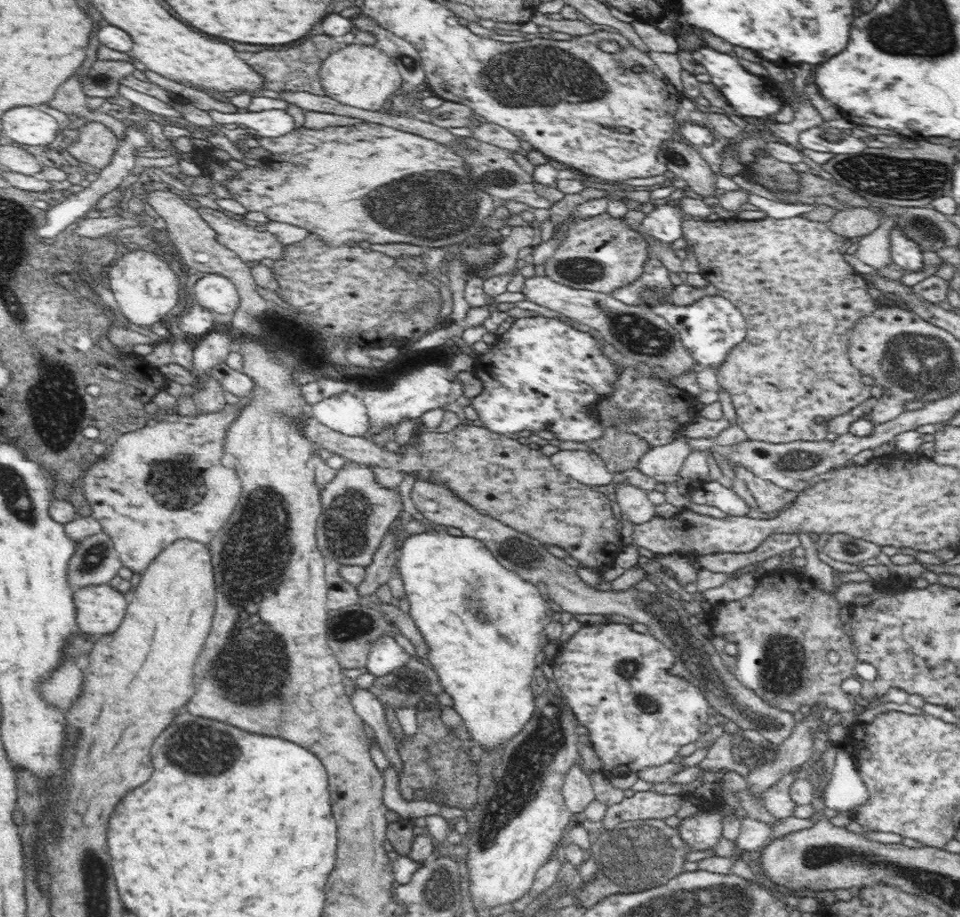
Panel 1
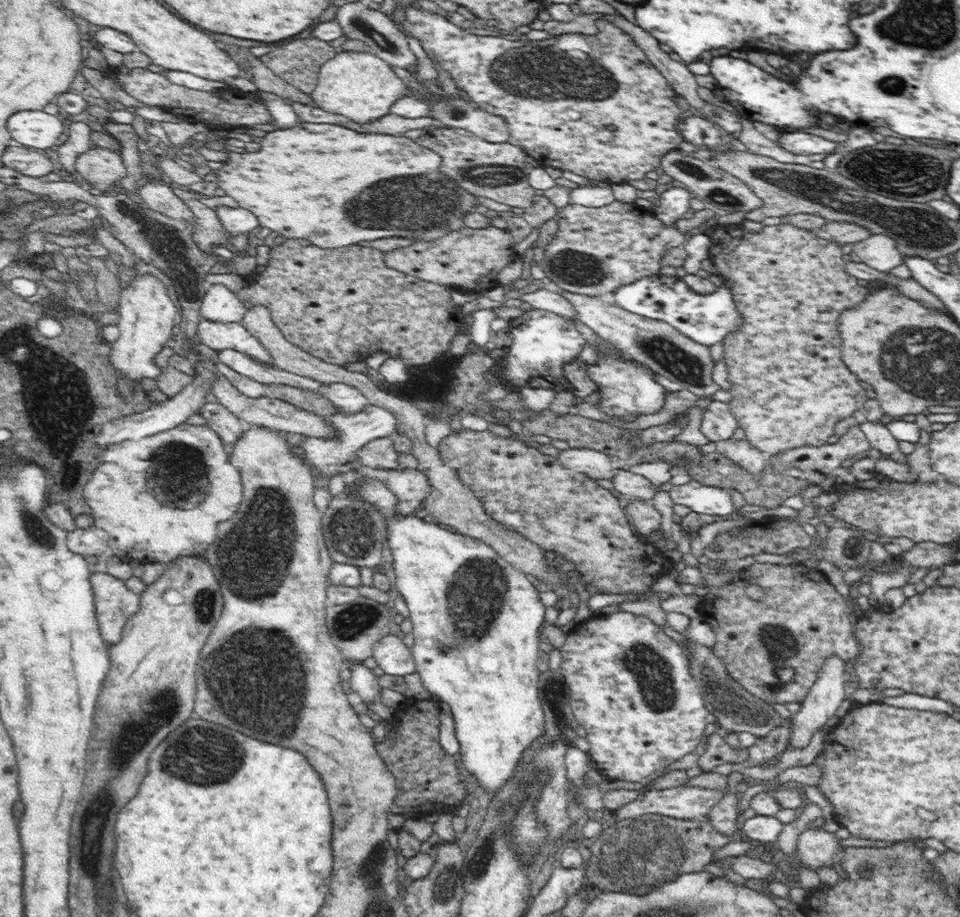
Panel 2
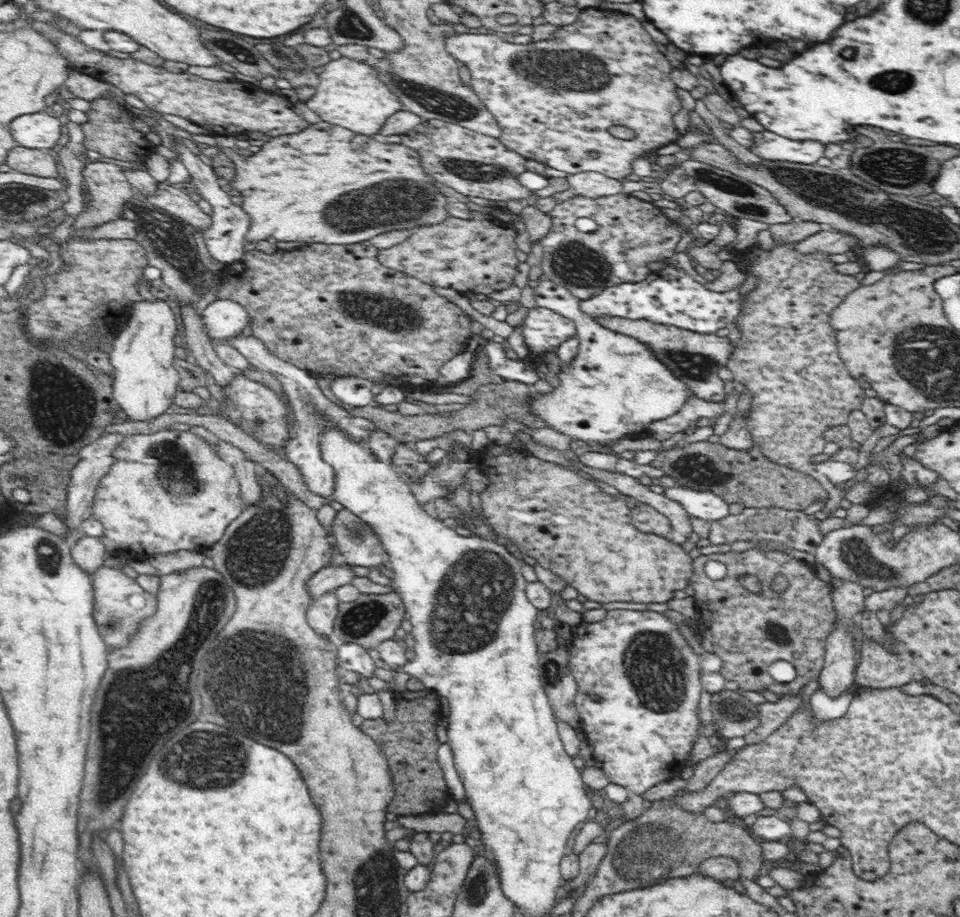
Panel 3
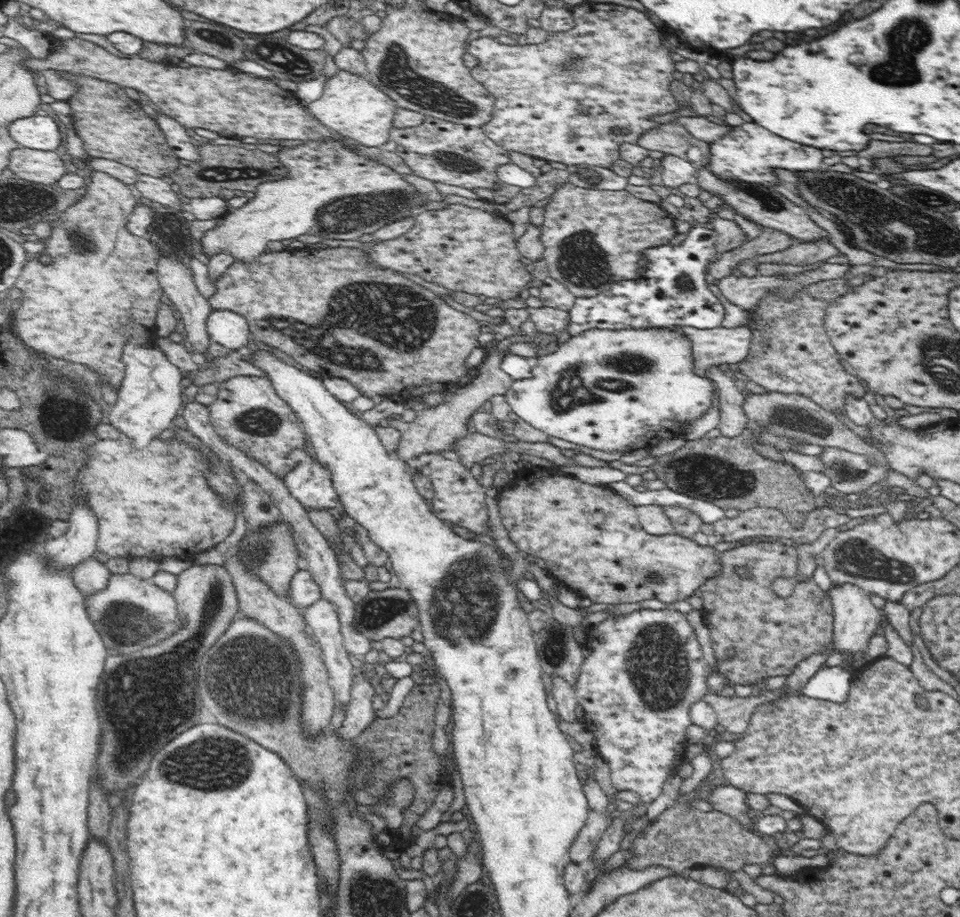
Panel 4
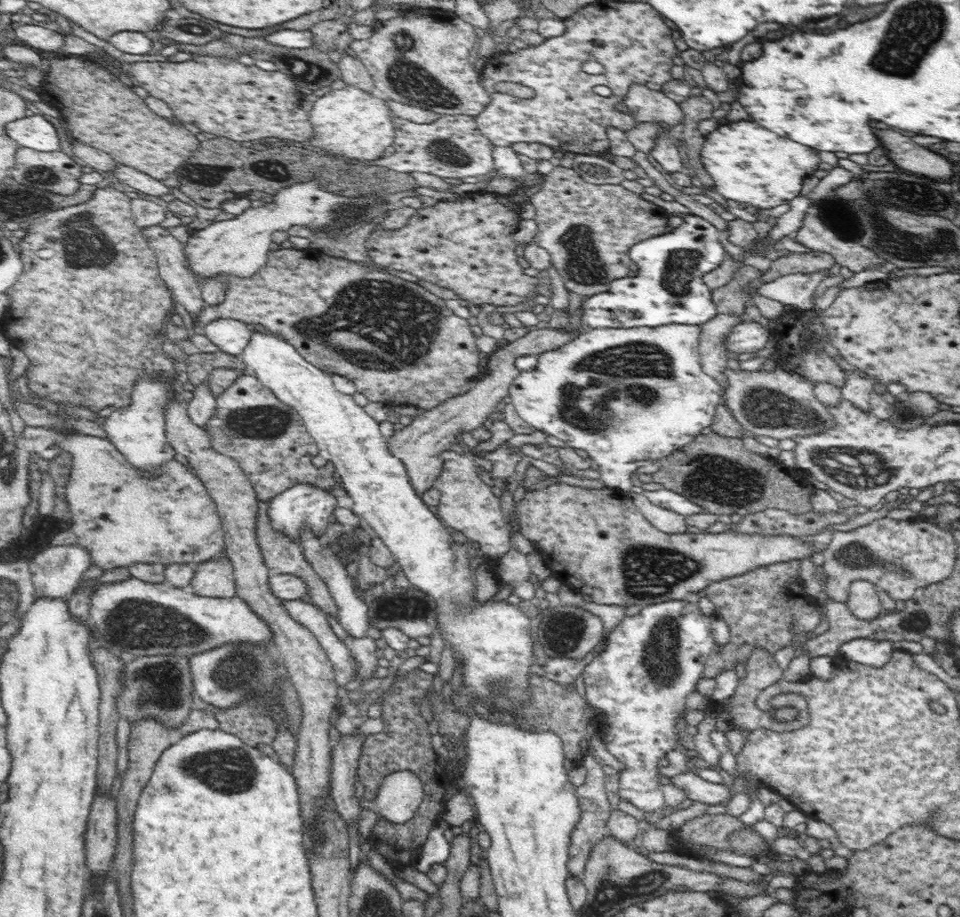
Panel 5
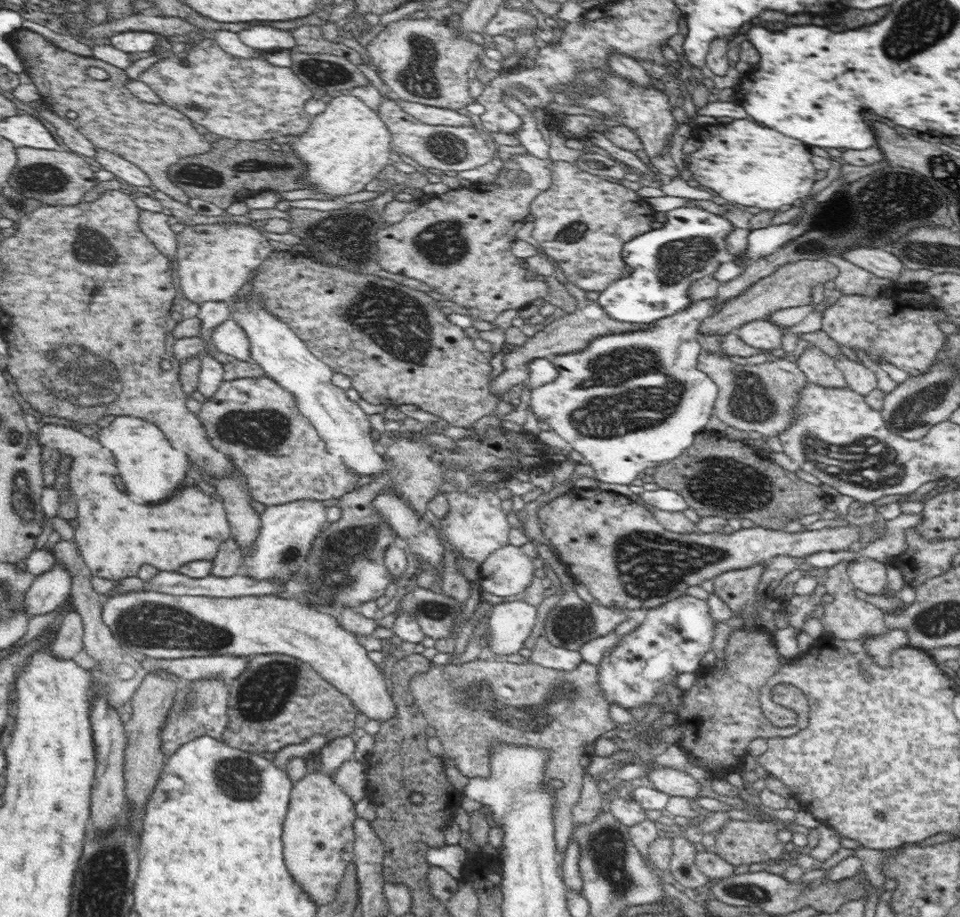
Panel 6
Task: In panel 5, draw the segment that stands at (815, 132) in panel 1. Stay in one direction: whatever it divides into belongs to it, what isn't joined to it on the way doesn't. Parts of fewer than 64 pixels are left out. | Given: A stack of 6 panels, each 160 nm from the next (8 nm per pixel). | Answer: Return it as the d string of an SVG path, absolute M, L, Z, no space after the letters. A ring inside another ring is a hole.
M738 120L720 124L713 133L705 136L701 149L702 166L713 178L716 190L728 202L748 204L749 209L768 210L789 204L802 192L804 178L818 170L818 150L782 138L756 121Z

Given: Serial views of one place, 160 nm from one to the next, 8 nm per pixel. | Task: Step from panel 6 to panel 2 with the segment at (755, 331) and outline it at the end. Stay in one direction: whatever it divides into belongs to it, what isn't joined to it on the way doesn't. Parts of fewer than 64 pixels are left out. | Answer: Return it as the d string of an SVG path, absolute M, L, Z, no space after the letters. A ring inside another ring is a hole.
M563 291L564 296L576 310L577 319L589 326L608 344L623 351L636 362L648 367L668 380L679 383L682 389L690 390L698 396L710 396L720 390L712 379L715 362L710 355L710 347L702 345L680 333L670 323L658 319L645 318L618 307L615 303L602 302L600 297L574 294Z

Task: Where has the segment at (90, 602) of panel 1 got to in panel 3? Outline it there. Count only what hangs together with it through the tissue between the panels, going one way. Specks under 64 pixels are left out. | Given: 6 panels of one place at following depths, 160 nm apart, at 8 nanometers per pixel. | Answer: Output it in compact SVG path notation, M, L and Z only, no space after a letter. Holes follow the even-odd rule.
M102 567L91 574L94 587L94 618L100 634L108 648L122 648L136 634L140 620L154 614L156 595L144 591L136 582L121 570Z

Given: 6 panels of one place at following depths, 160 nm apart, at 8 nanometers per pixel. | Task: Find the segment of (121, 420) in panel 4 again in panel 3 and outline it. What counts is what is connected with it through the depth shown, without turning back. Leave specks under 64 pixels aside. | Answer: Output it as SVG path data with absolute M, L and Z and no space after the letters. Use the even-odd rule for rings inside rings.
M145 300L133 305L130 318L117 334L109 353L110 364L115 369L112 392L130 420L154 420L172 406L180 382L180 375L173 366L175 335L174 312L168 302Z

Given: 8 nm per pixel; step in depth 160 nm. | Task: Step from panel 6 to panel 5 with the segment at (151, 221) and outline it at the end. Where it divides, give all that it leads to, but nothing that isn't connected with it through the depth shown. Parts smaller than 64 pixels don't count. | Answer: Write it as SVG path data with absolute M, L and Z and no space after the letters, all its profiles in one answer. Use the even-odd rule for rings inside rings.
M150 226L141 230L148 247L157 257L159 274L171 291L173 300L188 311L192 320L205 308L198 277L188 269L184 246L169 229Z

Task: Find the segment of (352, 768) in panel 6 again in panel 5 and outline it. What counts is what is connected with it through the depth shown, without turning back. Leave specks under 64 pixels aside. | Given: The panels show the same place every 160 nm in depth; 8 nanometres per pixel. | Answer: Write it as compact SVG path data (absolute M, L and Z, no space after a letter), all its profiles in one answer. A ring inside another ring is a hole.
M397 771L384 778L374 800L368 801L363 796L359 804L390 822L407 824L416 817L423 796L418 777L411 771Z

